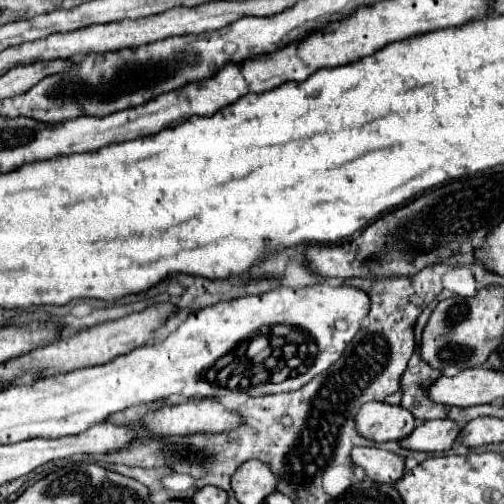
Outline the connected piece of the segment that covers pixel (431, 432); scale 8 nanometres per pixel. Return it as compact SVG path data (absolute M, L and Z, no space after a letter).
M435 419L419 423L405 439L401 439L401 447L409 451L423 453L441 453L449 451L455 443L455 435L459 435L459 425L449 419Z

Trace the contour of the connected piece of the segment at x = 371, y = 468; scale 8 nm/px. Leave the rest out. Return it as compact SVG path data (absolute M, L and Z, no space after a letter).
M355 447L351 451L351 461L375 483L395 483L403 477L403 457L377 447Z

